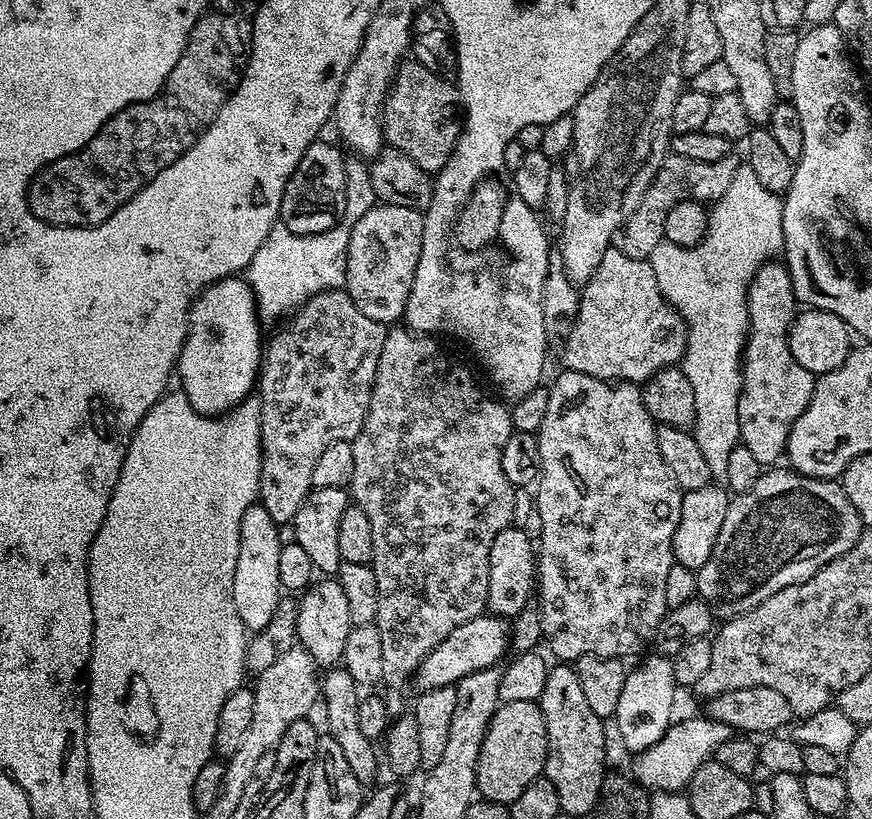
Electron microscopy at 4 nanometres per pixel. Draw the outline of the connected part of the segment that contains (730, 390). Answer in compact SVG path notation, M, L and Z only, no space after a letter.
M747 162L741 163L726 194L722 194L722 198L711 205L708 233L702 238L702 242L693 248L683 248L663 239L658 246L654 246L650 257L654 278L658 278L658 290L662 290L662 294L684 319L684 326L688 329L682 367L694 390L696 421L692 423L690 431L716 478L726 476L730 452L740 444L738 398L744 377L744 346L748 343L748 284L763 264L781 255L784 247L783 209L783 199L762 186L762 181L756 177L754 170L750 170Z

